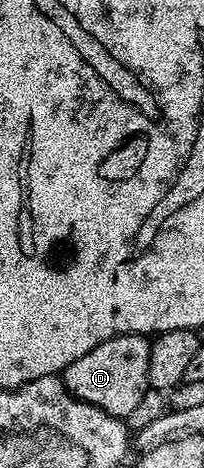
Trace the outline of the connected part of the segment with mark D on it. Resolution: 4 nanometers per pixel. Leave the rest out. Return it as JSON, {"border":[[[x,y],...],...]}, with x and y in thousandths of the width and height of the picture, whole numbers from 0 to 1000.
{"border":[[[583,716],[461,737],[441,754],[382,763],[304,797],[314,821],[368,853],[422,857],[480,874],[623,897],[686,870],[706,842],[730,842],[735,746],[745,735],[721,716]]]}

